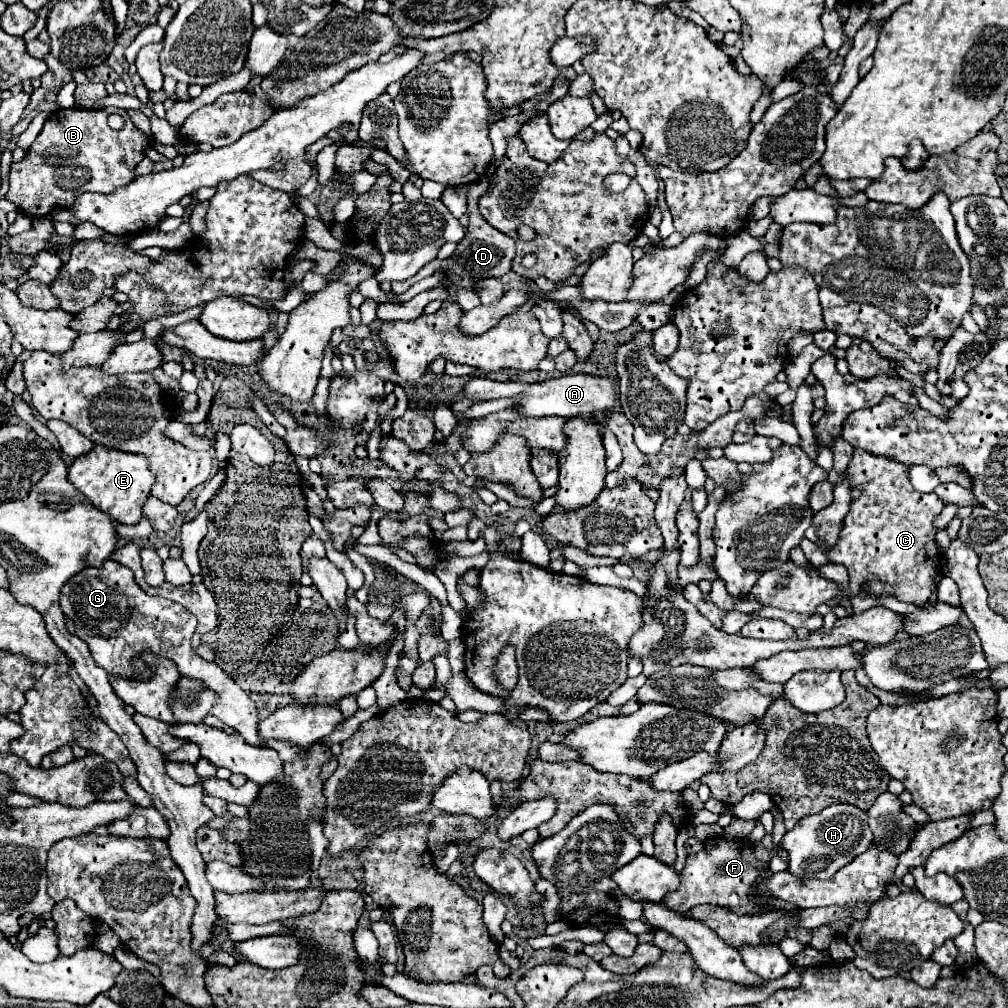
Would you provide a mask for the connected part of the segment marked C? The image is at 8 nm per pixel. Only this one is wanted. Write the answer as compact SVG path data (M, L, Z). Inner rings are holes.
M860 448L854 450L854 458L848 466L848 474L852 476L852 486L862 490L862 496L852 500L850 512L842 522L842 530L838 534L838 542L826 548L822 542L816 546L830 558L830 562L842 564L848 570L848 602L856 596L894 596L902 602L912 602L922 606L928 602L932 590L936 588L936 580L942 576L942 550L936 544L936 526L934 520L940 514L940 498L936 494L920 494L912 490L906 478L906 464L896 460L888 460L882 456L872 456Z

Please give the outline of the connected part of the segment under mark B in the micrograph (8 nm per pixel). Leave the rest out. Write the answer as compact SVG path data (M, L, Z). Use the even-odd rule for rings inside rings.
M122 108L58 110L46 120L22 162L10 164L10 188L6 198L16 204L18 212L24 212L30 218L44 218L56 208L70 208L84 192L112 194L136 178L134 166L144 158L144 148L148 144L148 136L130 122ZM110 114L120 114L124 118L122 130L112 130L106 124Z

